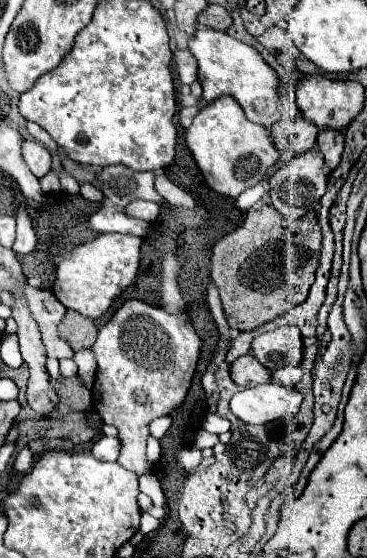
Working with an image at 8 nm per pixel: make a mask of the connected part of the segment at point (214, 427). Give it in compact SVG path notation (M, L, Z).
M207 413L207 415L203 415L203 419L201 419L201 427L203 427L205 431L209 431L209 433L221 435L221 433L225 433L225 431L231 429L231 423L229 423L229 419L219 417L217 413Z

